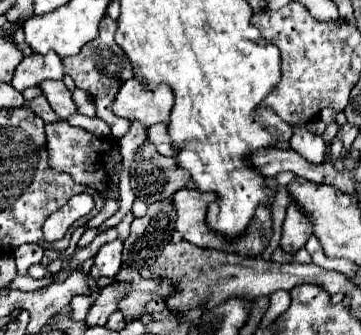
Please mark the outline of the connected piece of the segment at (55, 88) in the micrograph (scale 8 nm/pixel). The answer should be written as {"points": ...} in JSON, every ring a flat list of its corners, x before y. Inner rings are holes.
{"points":[[44,80,42,84,38,84,38,88,42,90,42,94,46,96,46,100,50,102,50,106,54,108,54,112,66,120,70,114,76,112,76,104,72,102,72,94,70,90,64,86,64,82,56,82,56,80]]}

